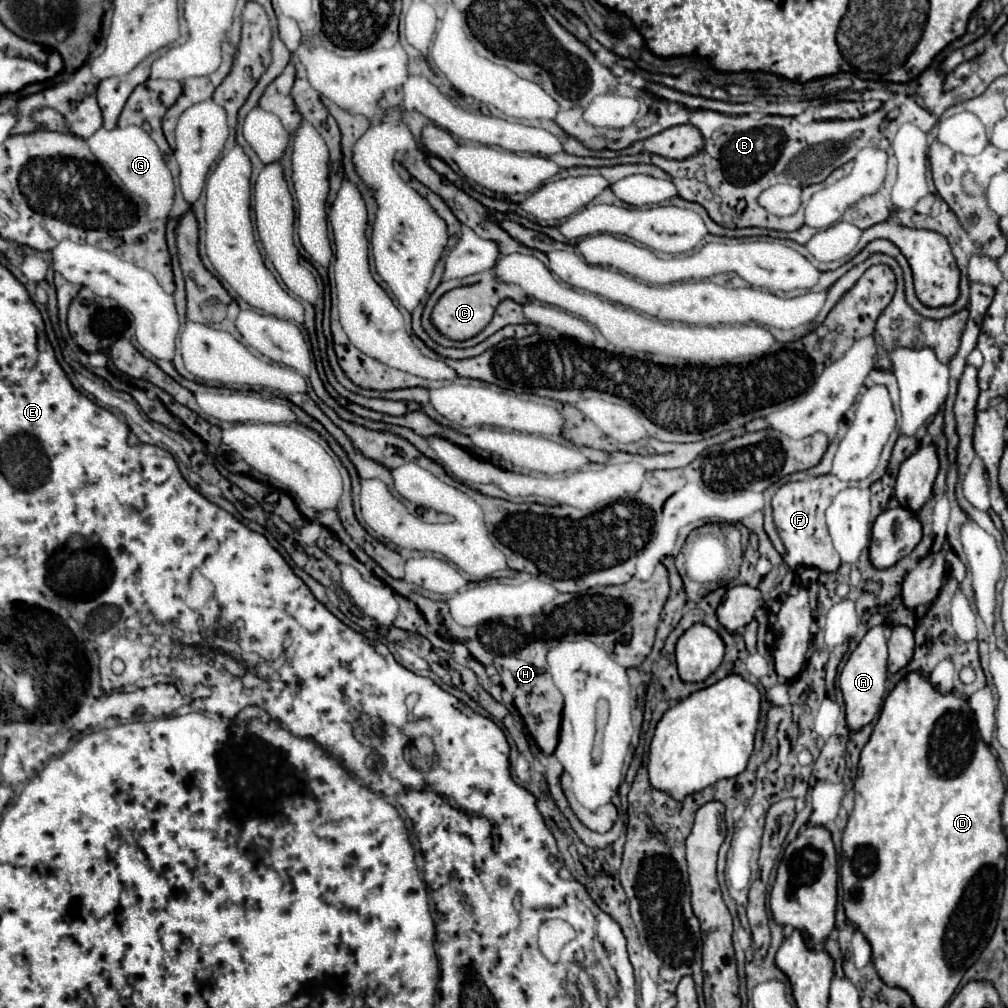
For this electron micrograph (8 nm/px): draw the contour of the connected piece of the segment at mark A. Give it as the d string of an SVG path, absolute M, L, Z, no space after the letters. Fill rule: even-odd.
M879 624L867 630L867 634L851 652L849 660L845 662L839 674L839 686L847 708L847 724L851 730L859 730L875 718L883 702L885 680L887 680L887 632L885 626Z

